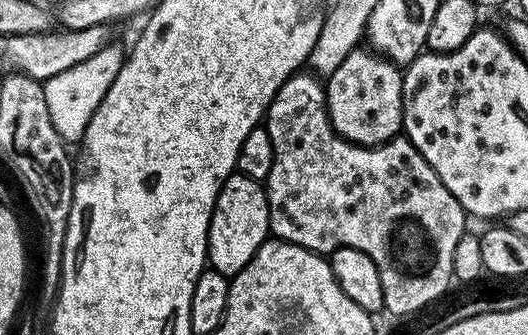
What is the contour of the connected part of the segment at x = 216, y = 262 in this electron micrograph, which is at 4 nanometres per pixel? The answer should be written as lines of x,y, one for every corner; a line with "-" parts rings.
234,171
225,180
215,199
209,224
208,264
232,279
239,271
243,271
243,267
247,267
247,263
251,263
255,251
259,251
269,236
269,200
264,184

